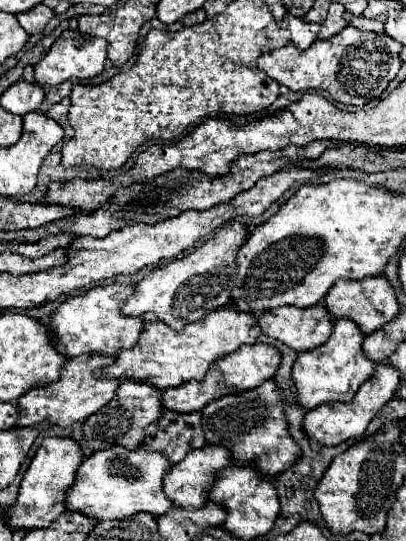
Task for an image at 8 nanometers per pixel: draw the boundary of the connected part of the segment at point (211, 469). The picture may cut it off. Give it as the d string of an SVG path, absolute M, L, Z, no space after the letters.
M204 446L200 450L194 450L190 454L186 454L186 458L182 462L178 462L170 468L168 476L164 478L164 492L172 500L174 506L196 510L202 506L202 498L208 494L210 486L214 484L216 474L222 468L228 468L230 464L232 464L232 456L224 446Z

